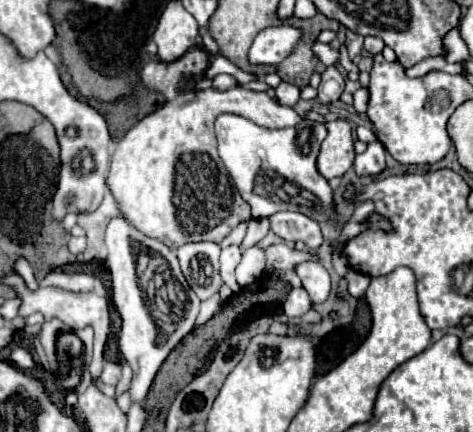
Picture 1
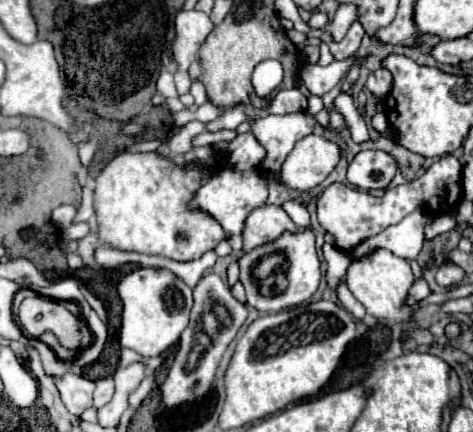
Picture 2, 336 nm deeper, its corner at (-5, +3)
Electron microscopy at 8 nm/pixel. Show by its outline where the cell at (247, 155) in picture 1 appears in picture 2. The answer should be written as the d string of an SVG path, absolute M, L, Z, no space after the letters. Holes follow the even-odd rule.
M290 113L254 119L250 125L250 133L268 151L268 157L272 161L282 163L302 137L310 133L324 135L324 127L320 127L310 113Z

